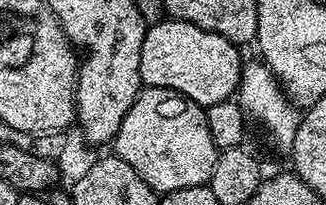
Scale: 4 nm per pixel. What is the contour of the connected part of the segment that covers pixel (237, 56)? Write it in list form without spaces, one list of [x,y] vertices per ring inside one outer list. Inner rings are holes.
[[[163,20],[155,22],[147,29],[144,36],[144,48],[140,48],[140,76],[143,87],[163,86],[191,98],[200,107],[231,101],[235,97],[241,80],[244,63],[243,51],[234,43],[220,36],[216,32],[208,32],[196,24],[179,22],[177,20]]]

